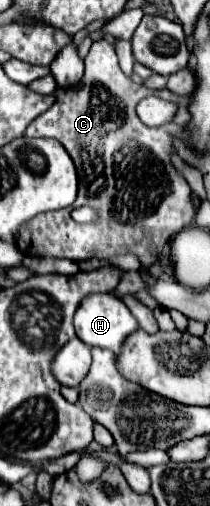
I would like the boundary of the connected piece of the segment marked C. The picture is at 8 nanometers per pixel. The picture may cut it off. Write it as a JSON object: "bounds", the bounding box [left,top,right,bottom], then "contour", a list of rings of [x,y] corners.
{"bounds":[16,41,194,267],"contour":[[[96,41],[92,43],[86,59],[86,71],[78,87],[72,89],[56,89],[56,103],[38,115],[26,129],[26,137],[54,137],[58,139],[66,151],[70,153],[76,169],[78,169],[78,197],[72,205],[72,209],[88,205],[94,207],[98,213],[96,223],[74,223],[70,217],[72,209],[58,209],[58,211],[46,211],[38,213],[34,219],[26,221],[18,229],[16,245],[22,251],[22,255],[38,255],[38,257],[64,257],[70,261],[86,261],[92,257],[98,259],[110,259],[116,255],[126,255],[132,253],[140,259],[142,267],[154,265],[160,255],[164,245],[176,235],[180,229],[188,227],[194,221],[194,207],[190,203],[190,187],[184,177],[180,177],[170,163],[170,151],[174,151],[170,135],[182,139],[186,147],[190,145],[188,141],[188,131],[184,125],[190,121],[188,113],[188,101],[190,97],[182,97],[178,101],[178,111],[174,119],[168,125],[160,127],[146,127],[140,123],[136,115],[136,105],[148,97],[156,95],[156,91],[150,91],[142,85],[136,85],[130,77],[126,77],[118,65],[118,57],[114,47],[108,41]]]}

